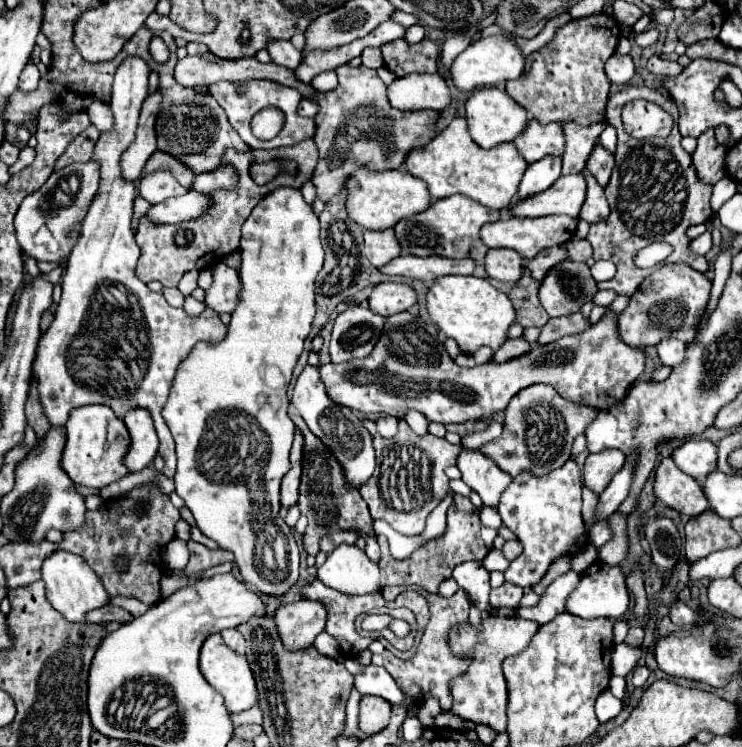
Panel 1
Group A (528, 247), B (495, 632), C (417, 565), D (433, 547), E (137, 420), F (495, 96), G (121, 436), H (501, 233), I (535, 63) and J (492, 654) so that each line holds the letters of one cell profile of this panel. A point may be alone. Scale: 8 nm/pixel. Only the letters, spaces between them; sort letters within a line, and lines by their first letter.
A H
B J
C D
E
F
G
I

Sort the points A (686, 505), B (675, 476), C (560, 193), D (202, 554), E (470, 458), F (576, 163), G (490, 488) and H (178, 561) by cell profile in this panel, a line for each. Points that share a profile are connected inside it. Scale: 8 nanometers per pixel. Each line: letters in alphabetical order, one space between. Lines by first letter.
A B
C
D
E G
F
H

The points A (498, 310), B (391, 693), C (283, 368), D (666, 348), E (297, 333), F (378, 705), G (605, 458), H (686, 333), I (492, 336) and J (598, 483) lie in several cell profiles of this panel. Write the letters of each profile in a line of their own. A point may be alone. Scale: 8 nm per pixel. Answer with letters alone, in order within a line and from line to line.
A I
B
C E
D
F
G J
H

